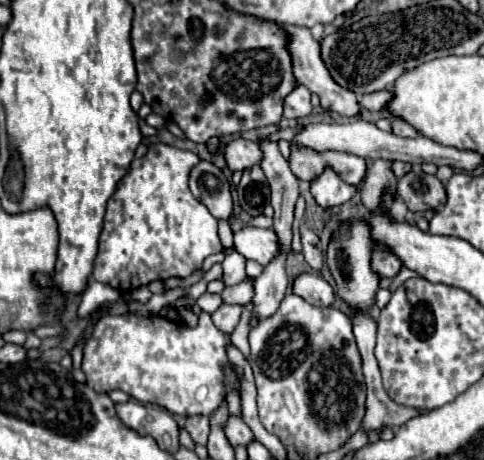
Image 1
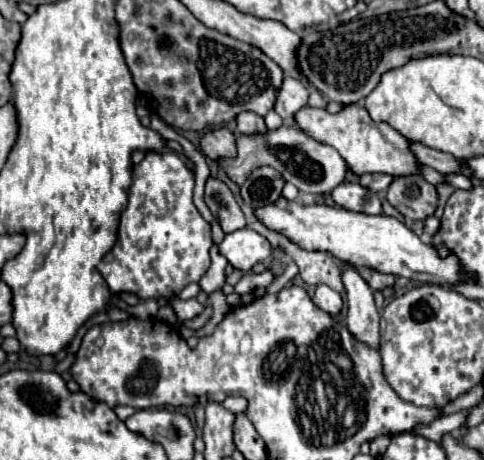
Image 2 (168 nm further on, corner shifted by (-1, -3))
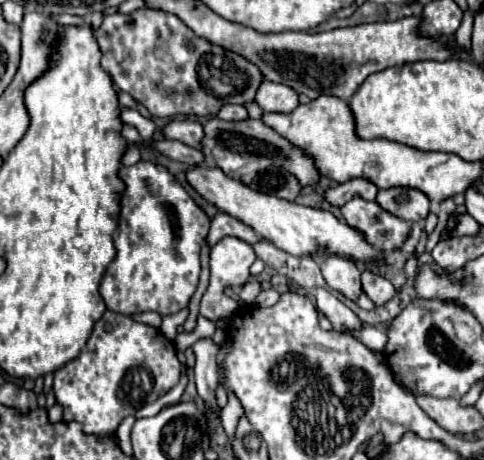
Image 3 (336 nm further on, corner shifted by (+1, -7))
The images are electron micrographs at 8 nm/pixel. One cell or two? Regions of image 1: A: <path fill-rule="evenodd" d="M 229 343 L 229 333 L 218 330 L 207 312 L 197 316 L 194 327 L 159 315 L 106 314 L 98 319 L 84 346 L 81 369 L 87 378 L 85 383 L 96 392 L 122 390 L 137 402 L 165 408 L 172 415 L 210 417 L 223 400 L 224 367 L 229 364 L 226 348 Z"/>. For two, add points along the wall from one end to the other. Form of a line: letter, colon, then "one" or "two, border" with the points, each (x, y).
A: one

